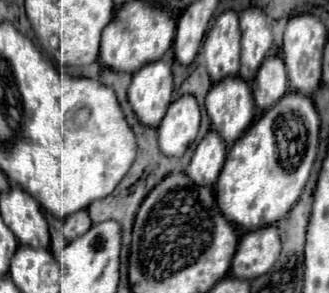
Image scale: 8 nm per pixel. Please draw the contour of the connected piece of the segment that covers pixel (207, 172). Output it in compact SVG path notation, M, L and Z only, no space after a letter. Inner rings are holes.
M207 132L207 136L199 142L191 164L187 168L187 176L195 180L195 184L213 186L223 168L223 160L227 158L227 144L223 144L217 132Z

